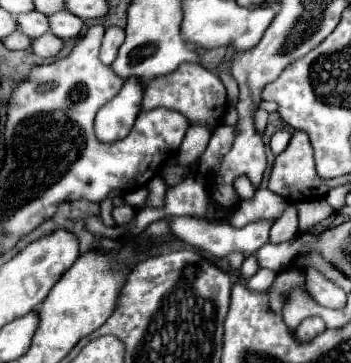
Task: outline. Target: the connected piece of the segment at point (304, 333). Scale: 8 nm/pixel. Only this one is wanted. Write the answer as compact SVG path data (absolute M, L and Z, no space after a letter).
M311 316L311 318L305 318L305 320L297 326L295 334L297 334L299 340L311 340L311 338L315 338L317 334L321 334L323 330L325 330L323 320L321 320L319 316Z

